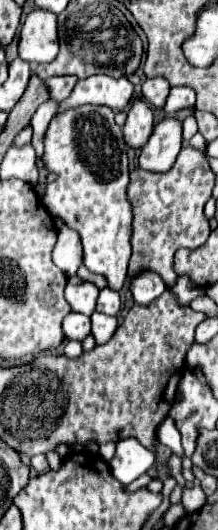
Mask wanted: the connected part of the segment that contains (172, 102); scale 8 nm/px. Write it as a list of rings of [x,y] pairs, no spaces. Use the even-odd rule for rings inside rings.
[[[177,86],[177,88],[171,88],[171,94],[167,98],[167,104],[165,104],[165,112],[177,112],[177,110],[183,110],[183,108],[193,108],[195,106],[195,90],[191,90],[189,86]]]

